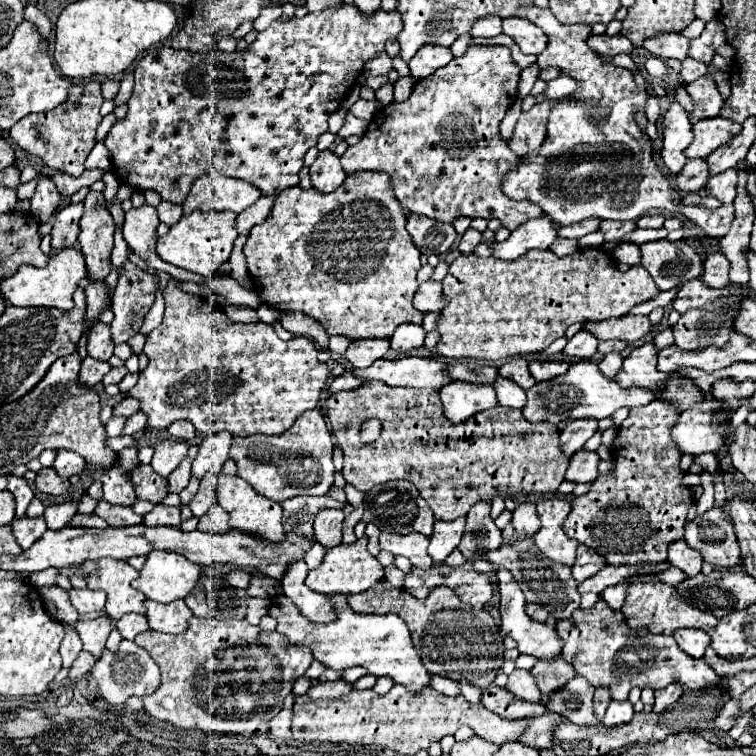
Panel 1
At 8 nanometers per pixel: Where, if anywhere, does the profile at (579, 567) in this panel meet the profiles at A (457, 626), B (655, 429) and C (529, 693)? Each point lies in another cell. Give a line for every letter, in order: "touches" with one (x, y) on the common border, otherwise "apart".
A: apart
B: touches (595, 552)
C: apart

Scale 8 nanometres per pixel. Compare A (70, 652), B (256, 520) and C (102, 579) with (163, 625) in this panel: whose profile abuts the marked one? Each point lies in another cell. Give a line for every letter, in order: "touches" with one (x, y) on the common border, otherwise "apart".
A: apart
B: apart
C: touches (144, 606)

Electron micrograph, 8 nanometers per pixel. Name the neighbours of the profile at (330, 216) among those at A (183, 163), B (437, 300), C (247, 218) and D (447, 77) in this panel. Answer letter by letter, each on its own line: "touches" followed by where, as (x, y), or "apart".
A: touches (287, 188)
B: touches (413, 303)
C: touches (266, 216)
D: touches (390, 183)

